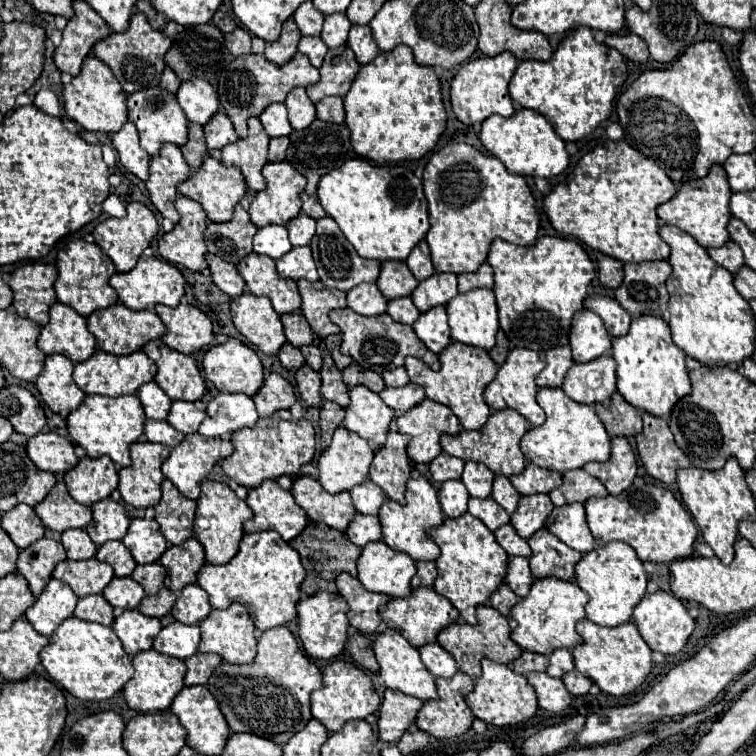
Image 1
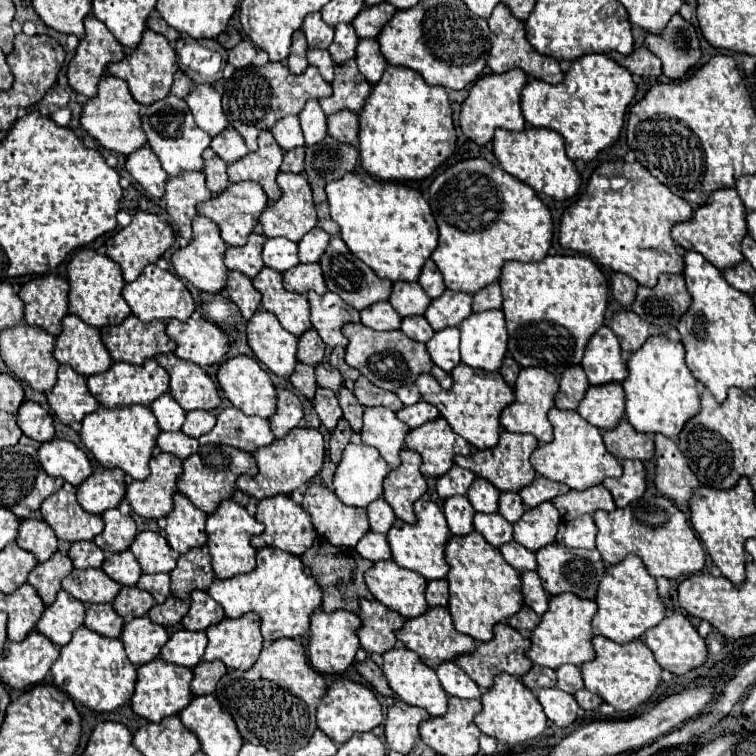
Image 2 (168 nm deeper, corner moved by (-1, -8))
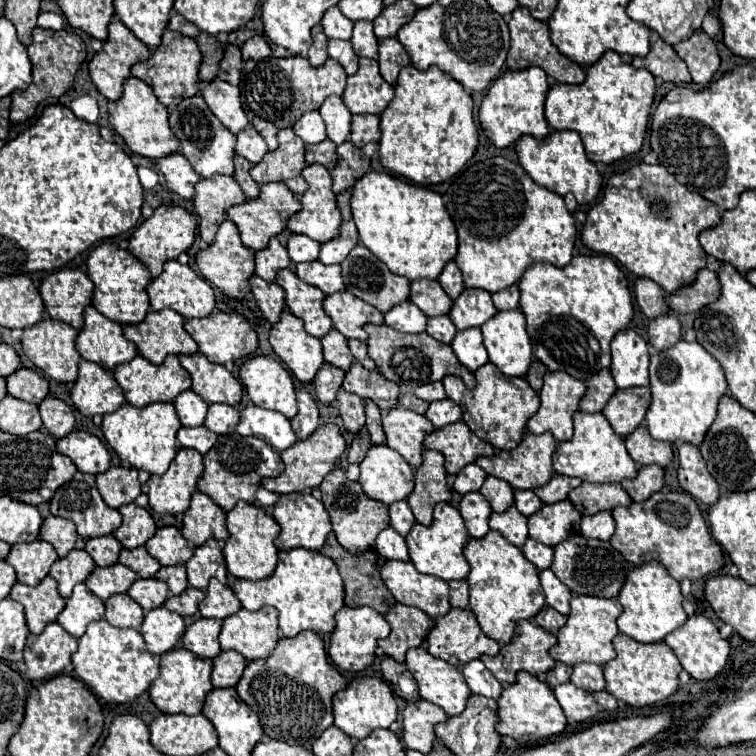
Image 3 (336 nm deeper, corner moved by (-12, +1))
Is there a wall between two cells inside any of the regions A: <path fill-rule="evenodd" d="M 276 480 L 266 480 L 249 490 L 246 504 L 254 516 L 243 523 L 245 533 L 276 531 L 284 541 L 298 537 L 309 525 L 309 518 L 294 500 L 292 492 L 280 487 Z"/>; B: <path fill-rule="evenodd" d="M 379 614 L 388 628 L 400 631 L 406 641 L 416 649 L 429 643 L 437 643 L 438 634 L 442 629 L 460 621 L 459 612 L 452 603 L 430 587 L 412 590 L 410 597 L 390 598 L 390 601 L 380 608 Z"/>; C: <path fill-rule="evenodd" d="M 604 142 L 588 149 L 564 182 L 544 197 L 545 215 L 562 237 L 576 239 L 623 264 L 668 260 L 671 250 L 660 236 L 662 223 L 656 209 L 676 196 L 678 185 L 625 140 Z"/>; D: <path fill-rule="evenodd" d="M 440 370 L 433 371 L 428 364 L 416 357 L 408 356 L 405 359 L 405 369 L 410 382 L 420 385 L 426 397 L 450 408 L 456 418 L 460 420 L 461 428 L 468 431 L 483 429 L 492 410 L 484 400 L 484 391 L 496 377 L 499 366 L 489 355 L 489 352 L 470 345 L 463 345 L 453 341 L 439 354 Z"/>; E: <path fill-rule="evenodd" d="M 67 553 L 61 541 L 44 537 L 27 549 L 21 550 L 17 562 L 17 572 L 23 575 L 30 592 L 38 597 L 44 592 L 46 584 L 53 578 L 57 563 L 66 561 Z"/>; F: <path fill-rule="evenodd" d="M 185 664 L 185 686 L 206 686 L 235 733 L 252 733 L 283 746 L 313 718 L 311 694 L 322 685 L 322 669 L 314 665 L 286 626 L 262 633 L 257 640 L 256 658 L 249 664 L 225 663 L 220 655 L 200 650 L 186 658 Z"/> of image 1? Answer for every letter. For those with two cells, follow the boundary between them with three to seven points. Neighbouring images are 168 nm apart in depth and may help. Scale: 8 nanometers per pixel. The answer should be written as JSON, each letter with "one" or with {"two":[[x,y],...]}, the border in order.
{"A":"one","B":"one","C":"one","D":"one","E":"one","F":{"two":[[222,661],[211,673],[206,681],[206,685]]}}

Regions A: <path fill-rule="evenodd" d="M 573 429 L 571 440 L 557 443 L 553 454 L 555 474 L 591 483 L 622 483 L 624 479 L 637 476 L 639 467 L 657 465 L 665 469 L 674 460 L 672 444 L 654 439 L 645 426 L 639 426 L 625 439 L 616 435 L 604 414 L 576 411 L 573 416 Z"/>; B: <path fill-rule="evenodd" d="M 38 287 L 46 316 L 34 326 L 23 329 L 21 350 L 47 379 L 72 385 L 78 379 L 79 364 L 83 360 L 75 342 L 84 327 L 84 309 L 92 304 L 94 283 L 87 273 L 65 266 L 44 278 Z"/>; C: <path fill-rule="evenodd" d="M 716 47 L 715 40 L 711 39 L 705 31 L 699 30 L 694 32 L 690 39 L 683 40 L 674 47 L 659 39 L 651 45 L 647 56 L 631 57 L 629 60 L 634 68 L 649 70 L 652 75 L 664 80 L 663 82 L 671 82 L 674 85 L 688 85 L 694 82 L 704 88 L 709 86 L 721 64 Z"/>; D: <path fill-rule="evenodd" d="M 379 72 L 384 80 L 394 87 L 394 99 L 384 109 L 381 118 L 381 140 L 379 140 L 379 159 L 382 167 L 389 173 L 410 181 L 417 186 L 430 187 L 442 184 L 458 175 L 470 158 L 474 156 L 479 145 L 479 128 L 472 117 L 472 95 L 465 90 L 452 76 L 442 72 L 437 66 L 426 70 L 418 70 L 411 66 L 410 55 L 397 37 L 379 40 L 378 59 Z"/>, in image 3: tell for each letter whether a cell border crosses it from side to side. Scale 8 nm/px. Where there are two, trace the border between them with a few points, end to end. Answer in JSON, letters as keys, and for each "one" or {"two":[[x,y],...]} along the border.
{"A":{"two":[[625,439],[624,444],[630,457],[639,466]]},"B":{"two":[[46,316],[65,321],[78,331]]},"C":{"two":[[673,47],[675,53],[686,64],[687,71],[693,81]]},"D":{"two":[[410,65],[408,64],[398,73],[394,87]]}}

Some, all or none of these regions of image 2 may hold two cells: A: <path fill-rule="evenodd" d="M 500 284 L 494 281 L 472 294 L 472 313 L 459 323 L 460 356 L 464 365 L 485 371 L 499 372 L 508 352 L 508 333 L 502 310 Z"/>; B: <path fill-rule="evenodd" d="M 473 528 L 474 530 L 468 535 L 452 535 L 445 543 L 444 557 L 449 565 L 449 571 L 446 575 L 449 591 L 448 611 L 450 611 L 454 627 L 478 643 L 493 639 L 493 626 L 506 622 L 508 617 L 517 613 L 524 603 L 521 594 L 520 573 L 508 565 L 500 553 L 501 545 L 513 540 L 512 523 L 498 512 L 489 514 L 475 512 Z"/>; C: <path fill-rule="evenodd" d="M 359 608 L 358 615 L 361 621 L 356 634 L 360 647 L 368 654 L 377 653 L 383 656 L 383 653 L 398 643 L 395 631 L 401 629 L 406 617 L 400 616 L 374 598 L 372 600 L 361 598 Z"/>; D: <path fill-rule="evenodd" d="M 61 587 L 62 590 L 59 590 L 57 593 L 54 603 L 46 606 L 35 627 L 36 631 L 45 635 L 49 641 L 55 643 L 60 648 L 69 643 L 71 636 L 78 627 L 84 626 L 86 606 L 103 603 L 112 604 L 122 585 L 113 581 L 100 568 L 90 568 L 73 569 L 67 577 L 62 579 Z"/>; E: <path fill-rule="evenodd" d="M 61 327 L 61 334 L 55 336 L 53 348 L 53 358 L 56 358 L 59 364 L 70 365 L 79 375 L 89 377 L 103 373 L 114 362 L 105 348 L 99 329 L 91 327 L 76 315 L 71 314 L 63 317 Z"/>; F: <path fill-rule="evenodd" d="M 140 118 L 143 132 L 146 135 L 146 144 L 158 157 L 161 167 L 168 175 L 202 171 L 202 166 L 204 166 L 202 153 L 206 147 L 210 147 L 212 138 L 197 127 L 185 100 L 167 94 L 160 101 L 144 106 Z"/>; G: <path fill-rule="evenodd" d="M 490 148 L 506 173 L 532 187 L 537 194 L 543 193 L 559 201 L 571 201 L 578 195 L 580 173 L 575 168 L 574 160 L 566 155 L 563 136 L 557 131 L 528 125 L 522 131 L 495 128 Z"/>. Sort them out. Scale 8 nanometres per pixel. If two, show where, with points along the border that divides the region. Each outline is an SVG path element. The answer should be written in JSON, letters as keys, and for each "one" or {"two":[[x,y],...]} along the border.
{"A":{"two":[[501,308],[487,308],[472,312]]},"B":{"two":[[474,530],[488,542],[499,548]]},"C":"one","D":{"two":[[62,590],[66,590],[74,598],[81,600],[86,605]]},"E":"one","F":"one","G":"one"}

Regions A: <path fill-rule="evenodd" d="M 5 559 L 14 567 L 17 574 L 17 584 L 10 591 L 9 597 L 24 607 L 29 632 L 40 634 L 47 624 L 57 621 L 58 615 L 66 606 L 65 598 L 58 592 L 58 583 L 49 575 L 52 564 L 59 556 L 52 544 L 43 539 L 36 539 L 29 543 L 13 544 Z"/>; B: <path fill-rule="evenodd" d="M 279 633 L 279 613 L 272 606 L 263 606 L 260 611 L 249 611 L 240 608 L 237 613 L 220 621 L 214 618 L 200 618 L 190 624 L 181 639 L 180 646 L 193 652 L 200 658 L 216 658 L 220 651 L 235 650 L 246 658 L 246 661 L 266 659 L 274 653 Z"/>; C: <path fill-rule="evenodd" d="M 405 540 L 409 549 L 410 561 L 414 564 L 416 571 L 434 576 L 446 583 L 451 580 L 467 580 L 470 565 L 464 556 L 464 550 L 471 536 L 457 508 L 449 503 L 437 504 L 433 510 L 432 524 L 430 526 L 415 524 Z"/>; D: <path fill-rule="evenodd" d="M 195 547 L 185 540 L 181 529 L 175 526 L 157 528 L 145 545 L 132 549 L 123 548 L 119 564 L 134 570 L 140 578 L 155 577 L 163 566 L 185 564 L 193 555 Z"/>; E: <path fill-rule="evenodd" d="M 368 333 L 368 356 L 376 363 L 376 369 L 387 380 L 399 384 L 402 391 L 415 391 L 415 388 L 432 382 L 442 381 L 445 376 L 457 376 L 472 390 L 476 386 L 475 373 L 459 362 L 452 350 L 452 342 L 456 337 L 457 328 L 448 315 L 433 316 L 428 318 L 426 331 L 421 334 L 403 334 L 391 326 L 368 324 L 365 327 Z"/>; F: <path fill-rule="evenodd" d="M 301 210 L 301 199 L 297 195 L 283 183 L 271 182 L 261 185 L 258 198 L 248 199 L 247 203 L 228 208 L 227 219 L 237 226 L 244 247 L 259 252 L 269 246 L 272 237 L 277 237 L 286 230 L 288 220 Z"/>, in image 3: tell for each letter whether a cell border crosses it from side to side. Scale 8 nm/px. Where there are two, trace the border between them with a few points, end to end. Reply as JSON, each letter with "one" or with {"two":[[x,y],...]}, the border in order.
{"A":{"two":[[49,575],[46,575],[36,585],[17,583]]},"B":{"two":[[221,621],[221,628],[218,634],[218,643],[221,650]]},"C":"one","D":{"two":[[145,545],[144,547],[147,552],[162,567]]},"E":{"two":[[425,332],[435,339],[450,345]]},"F":"one"}

